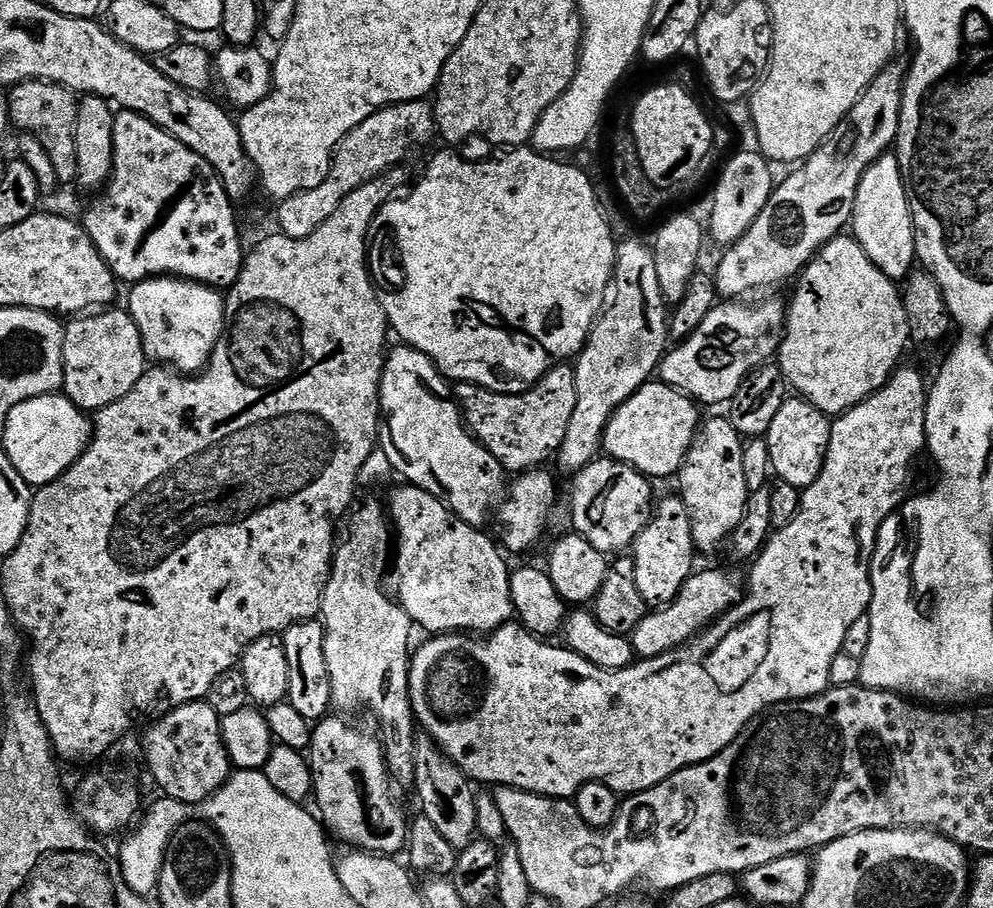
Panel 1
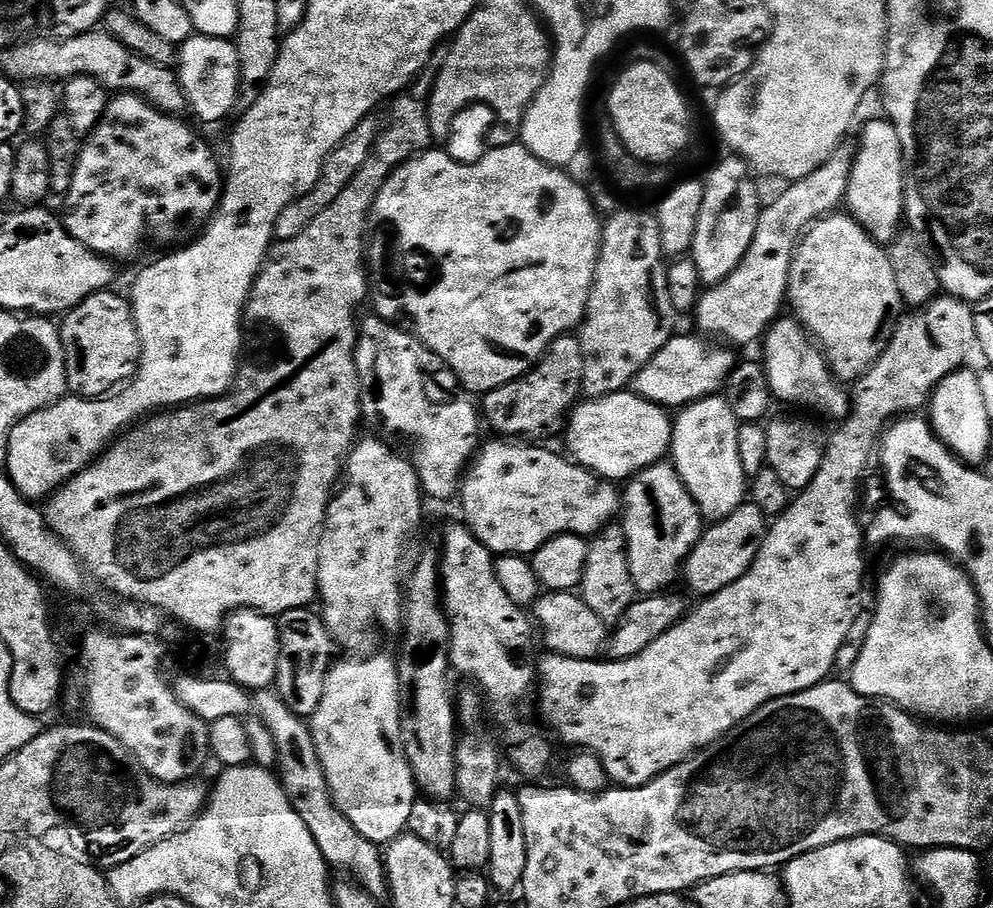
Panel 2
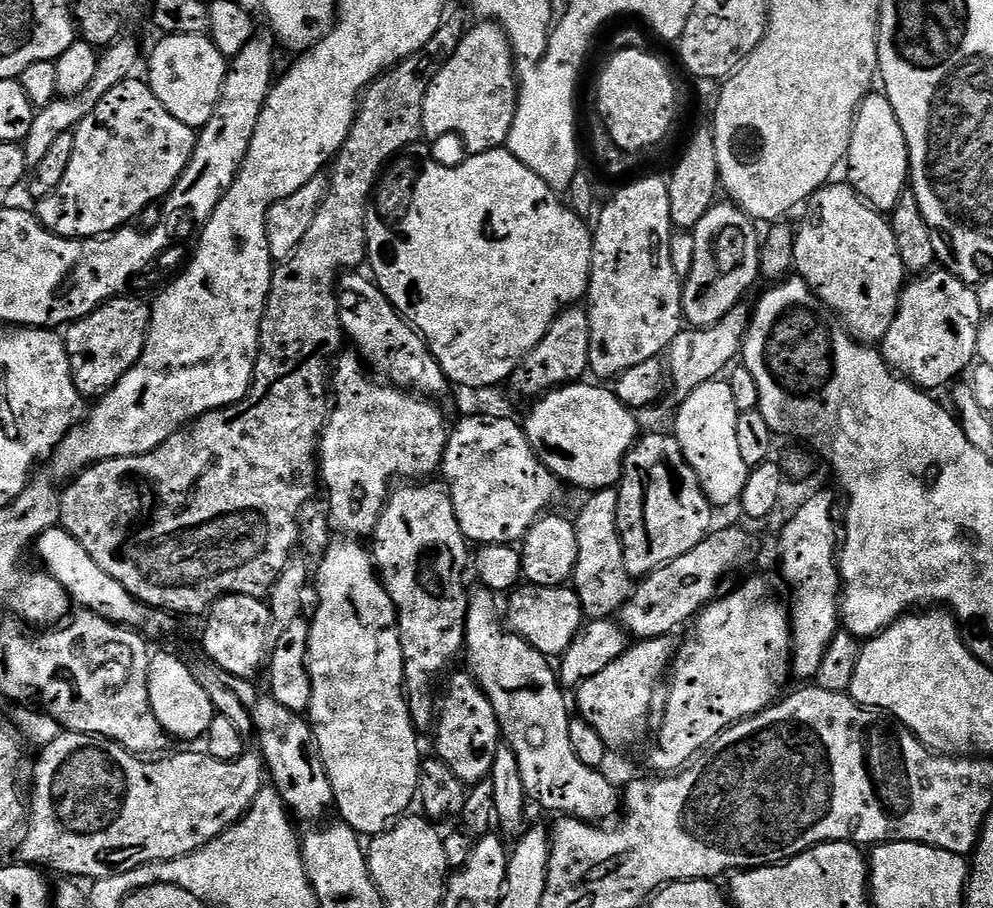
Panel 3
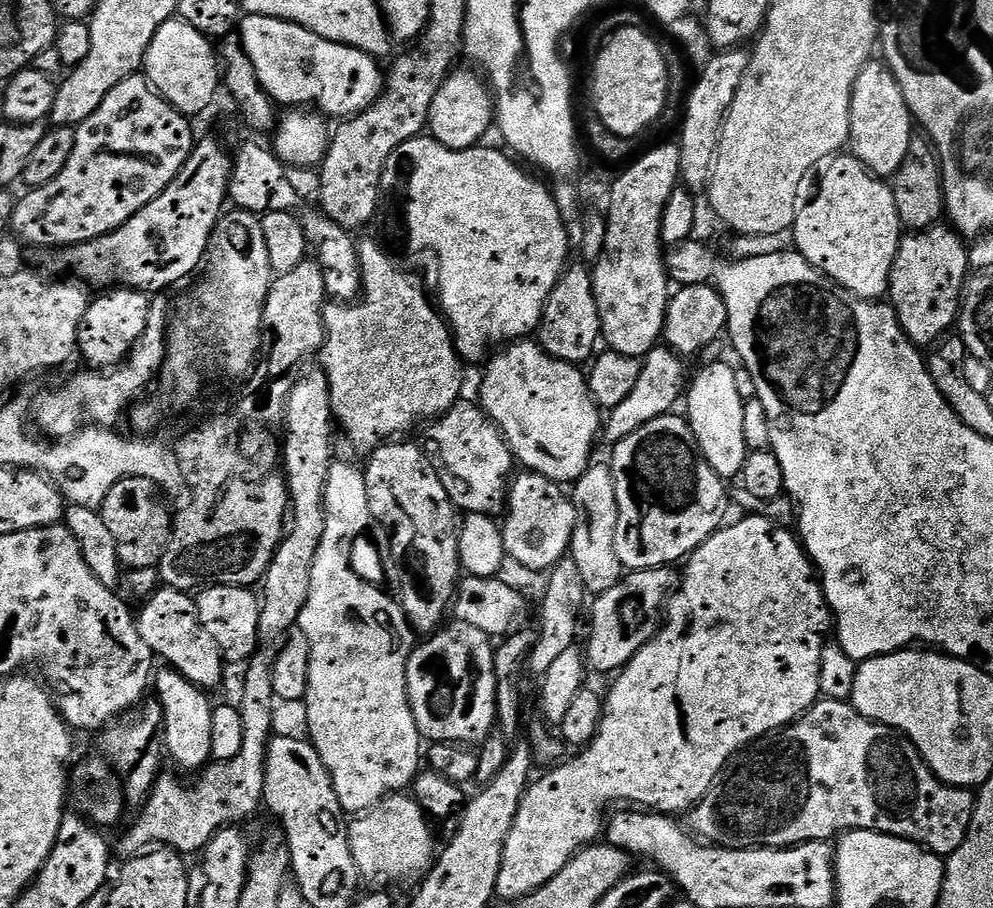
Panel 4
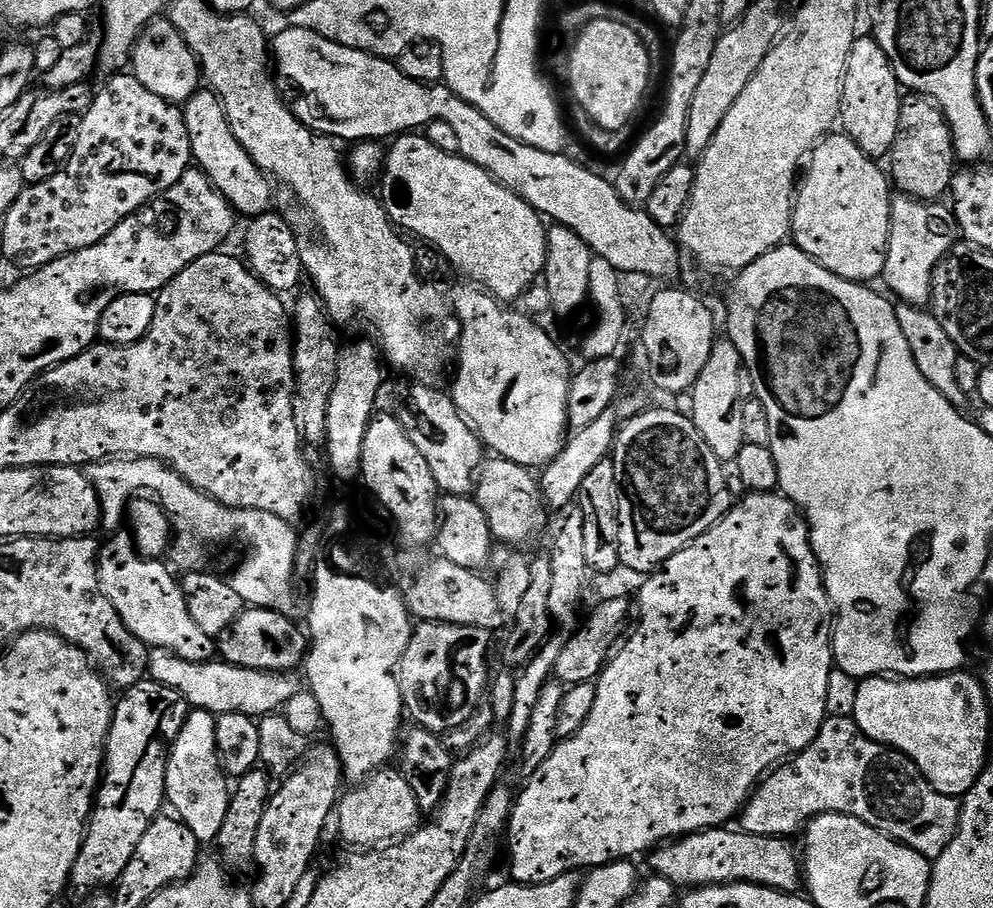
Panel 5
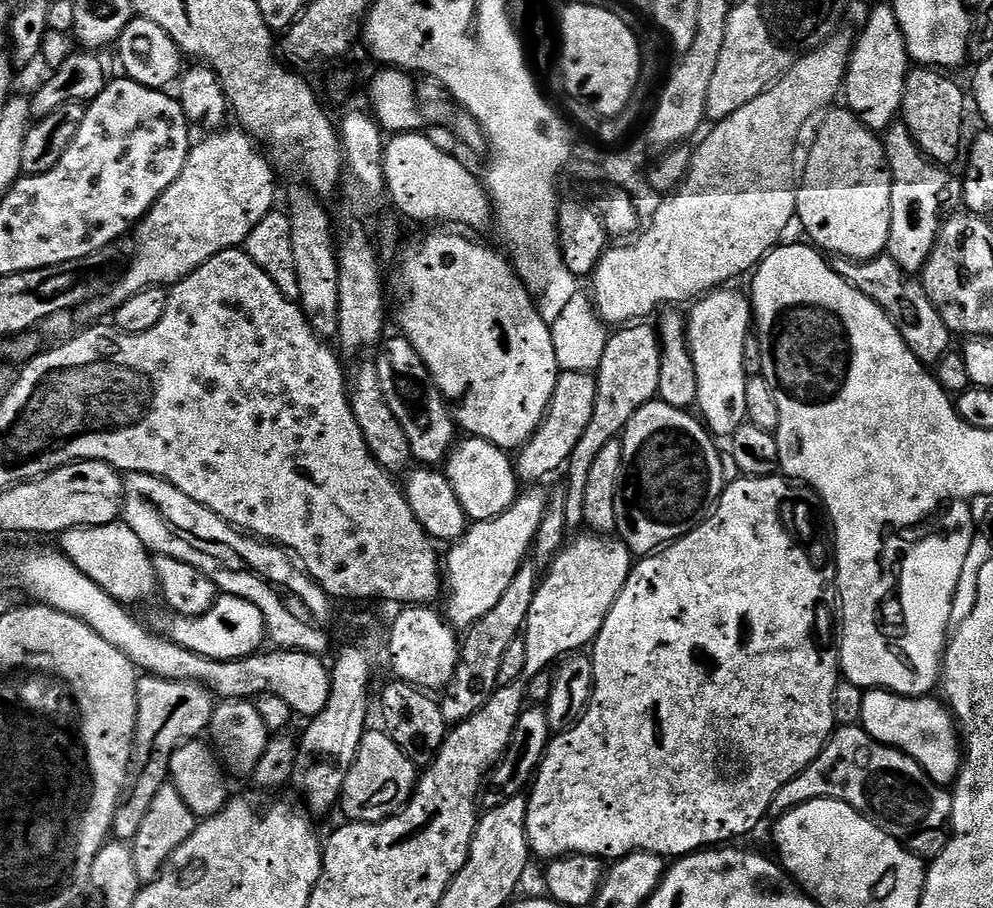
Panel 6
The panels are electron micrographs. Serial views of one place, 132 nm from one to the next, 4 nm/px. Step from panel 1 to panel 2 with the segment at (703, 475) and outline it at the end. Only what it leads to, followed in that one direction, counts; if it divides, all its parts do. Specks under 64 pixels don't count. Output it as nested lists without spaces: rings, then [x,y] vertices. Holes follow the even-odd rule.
[[[720,394],[694,401],[675,417],[670,460],[705,521],[722,521],[745,503],[746,477],[742,458],[738,458],[739,429],[736,411]]]

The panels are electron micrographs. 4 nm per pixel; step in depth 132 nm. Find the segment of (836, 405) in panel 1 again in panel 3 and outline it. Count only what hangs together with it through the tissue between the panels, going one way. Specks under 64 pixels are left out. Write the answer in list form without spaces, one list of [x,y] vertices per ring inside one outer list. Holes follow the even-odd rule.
[[[844,182],[836,183],[819,188],[806,201],[808,213],[800,229],[794,232],[794,268],[800,271],[797,272],[799,279],[806,281],[821,301],[840,300],[839,319],[847,325],[857,341],[880,342],[890,330],[896,311],[900,308],[900,293],[906,287],[906,269],[898,254],[891,223],[871,204],[861,200],[855,188]]]

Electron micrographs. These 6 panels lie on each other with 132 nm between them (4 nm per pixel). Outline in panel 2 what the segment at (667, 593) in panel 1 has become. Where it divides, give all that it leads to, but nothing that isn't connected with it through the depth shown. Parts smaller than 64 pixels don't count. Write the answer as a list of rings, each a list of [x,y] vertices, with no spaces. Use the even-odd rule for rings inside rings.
[[[671,463],[651,464],[627,481],[622,496],[622,527],[628,543],[628,561],[640,594],[660,594],[675,582],[682,565],[706,528],[690,490]]]

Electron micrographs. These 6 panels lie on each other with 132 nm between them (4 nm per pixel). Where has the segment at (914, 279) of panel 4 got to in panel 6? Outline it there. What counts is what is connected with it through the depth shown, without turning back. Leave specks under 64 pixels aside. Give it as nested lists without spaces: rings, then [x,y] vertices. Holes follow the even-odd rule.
[[[893,122],[882,136],[884,145],[884,163],[892,175],[890,190],[890,238],[887,255],[902,266],[904,272],[919,273],[927,262],[932,247],[940,233],[944,204],[940,196],[959,197],[962,184],[951,176],[949,169],[942,164],[929,160],[912,140],[910,130],[902,122]]]

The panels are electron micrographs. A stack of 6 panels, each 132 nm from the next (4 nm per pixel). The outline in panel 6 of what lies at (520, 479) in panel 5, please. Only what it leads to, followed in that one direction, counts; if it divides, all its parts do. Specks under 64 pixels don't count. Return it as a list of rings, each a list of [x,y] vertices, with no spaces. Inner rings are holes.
[[[478,436],[461,439],[448,453],[446,475],[450,486],[454,486],[454,494],[458,494],[458,502],[462,502],[462,510],[472,522],[498,518],[504,511],[510,510],[518,497],[518,477],[513,457],[505,449]]]

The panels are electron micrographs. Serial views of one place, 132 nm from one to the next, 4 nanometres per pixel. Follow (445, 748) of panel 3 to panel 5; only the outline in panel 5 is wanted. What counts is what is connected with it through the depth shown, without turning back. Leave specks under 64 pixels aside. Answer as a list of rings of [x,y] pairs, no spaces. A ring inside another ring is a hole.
[[[421,621],[415,625],[410,642],[407,644],[406,654],[400,660],[400,667],[398,669],[398,675],[400,678],[400,689],[402,690],[403,700],[405,709],[410,716],[413,716],[413,720],[419,727],[425,728],[430,732],[437,734],[443,734],[448,732],[450,729],[457,728],[466,722],[466,719],[470,718],[473,714],[473,710],[479,707],[481,700],[486,696],[488,685],[490,682],[490,672],[488,676],[488,664],[486,662],[488,658],[488,636],[490,636],[487,629],[470,626],[458,626],[454,623],[438,623],[436,621]]]

